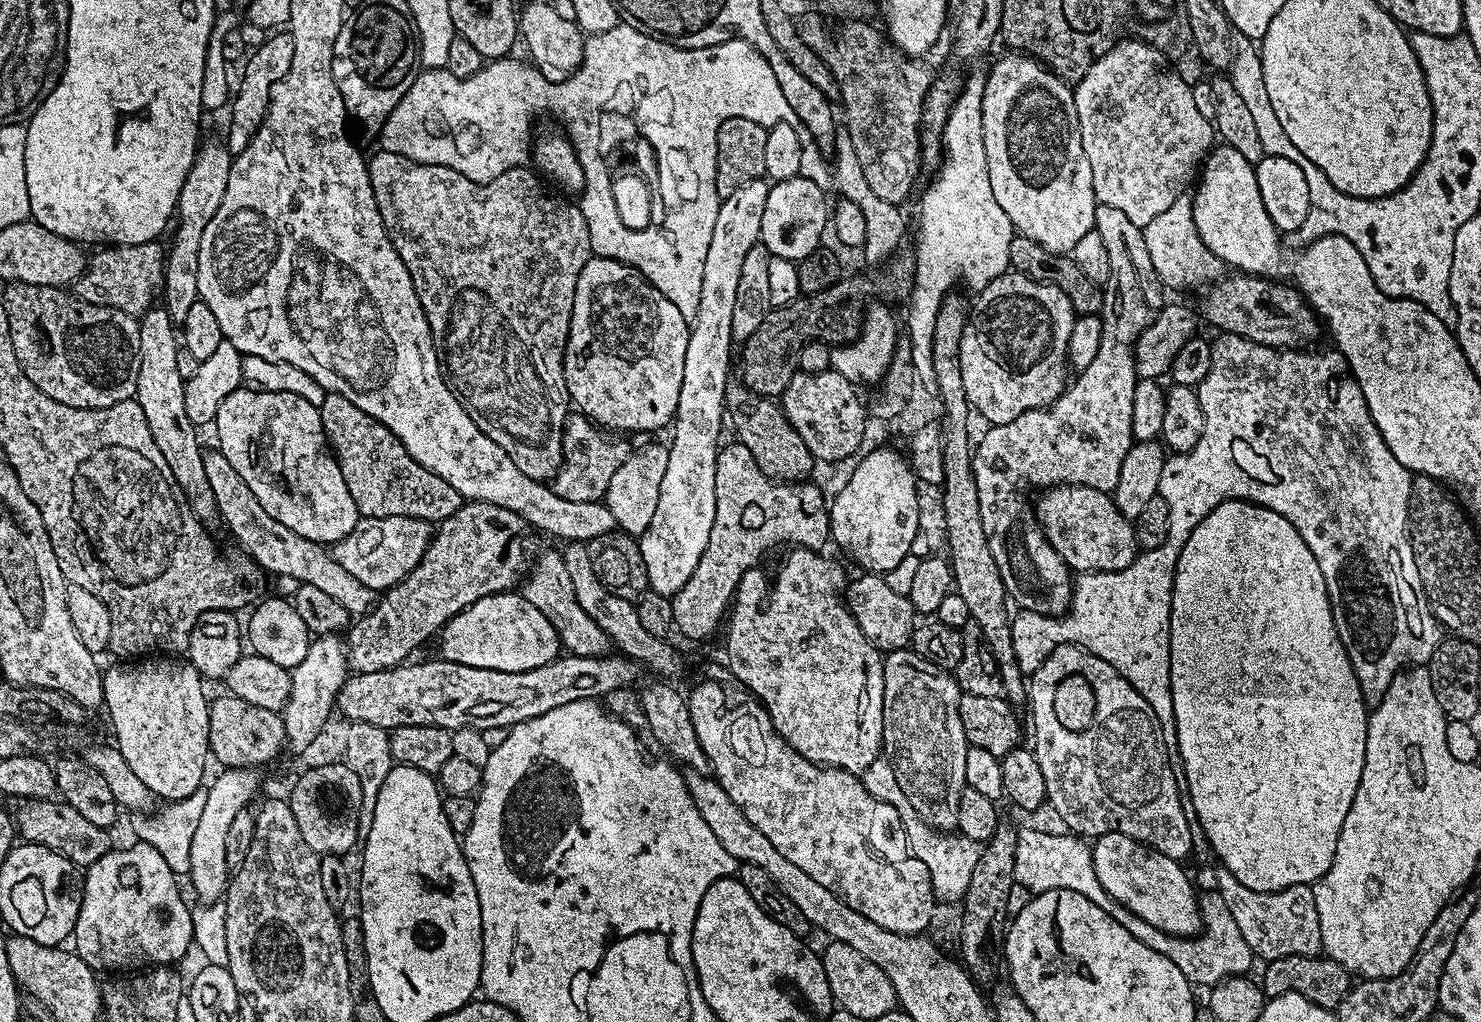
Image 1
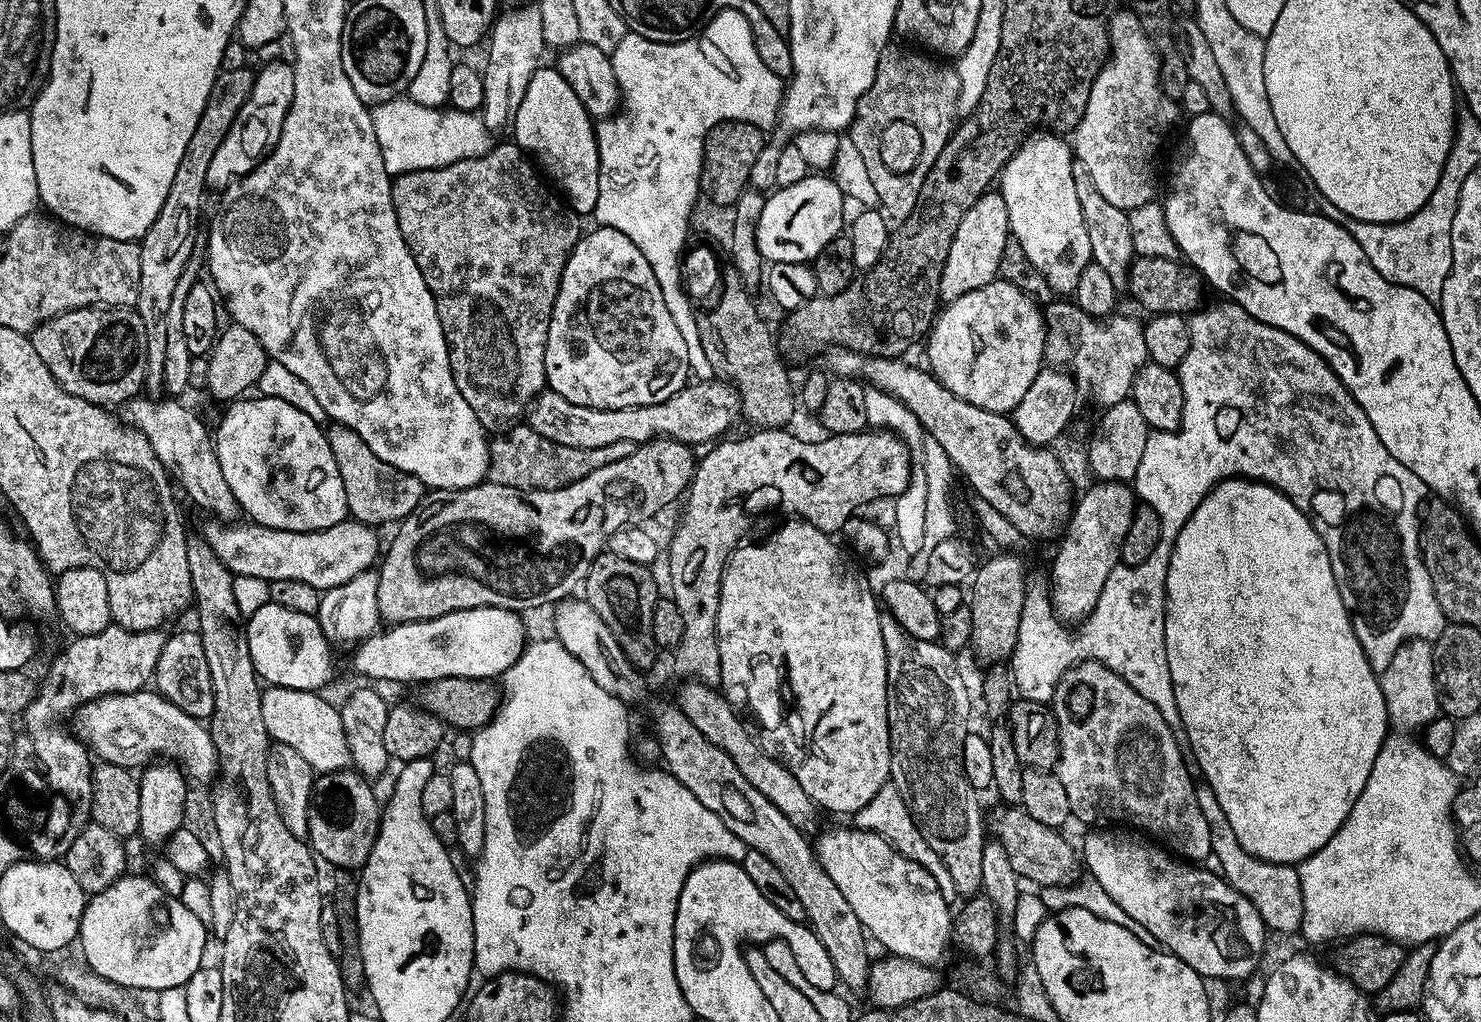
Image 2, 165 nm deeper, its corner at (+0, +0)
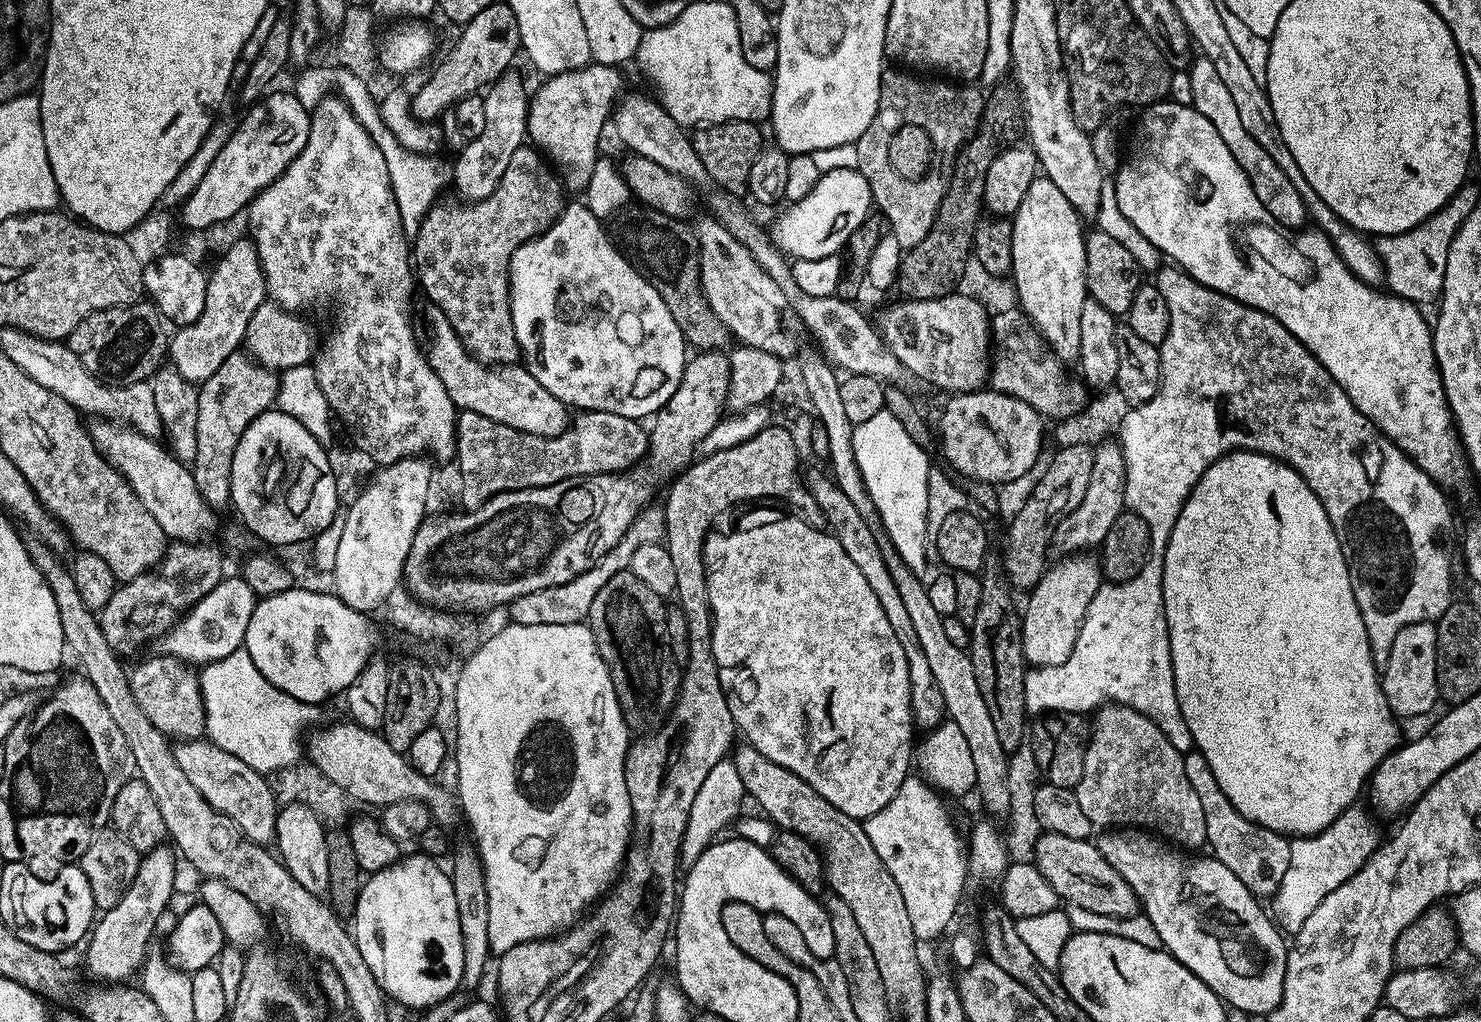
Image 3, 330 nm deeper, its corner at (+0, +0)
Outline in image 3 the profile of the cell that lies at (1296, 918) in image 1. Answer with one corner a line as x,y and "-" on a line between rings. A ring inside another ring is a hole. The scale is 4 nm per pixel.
1198,751
1183,753
1186,766
1186,779
1194,786
1194,794
1202,801
1202,814
1206,818
1206,844
1211,855
1222,862
1222,866
1230,866
1238,878
1242,878
1252,895
1257,898
1275,897
1278,886
1282,882
1282,874
1286,874
1286,866
1290,866
1290,840
1280,832
1258,826
1242,814
1234,810
1230,798
1222,794
1218,782
1214,782
1214,774
1210,771
1210,762
1202,758

